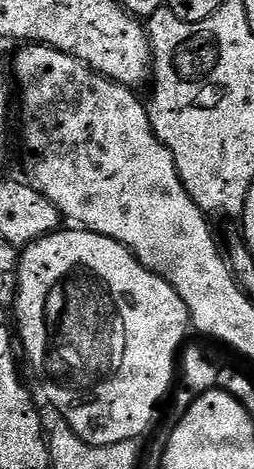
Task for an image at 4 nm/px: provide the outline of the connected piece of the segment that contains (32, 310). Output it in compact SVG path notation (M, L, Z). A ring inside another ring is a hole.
M87 229L72 230L76 231L53 231L52 234L23 248L18 268L20 292L16 295L16 311L20 314L18 339L19 342L20 339L24 342L24 351L28 354L29 361L64 394L65 403L61 405L59 414L68 422L69 427L74 429L79 439L85 439L94 445L114 445L131 439L139 440L140 435L146 434L148 426L155 421L156 406L163 401L164 394L172 387L172 371L174 375L178 367L178 352L185 346L184 338L187 337L188 331L190 332L188 310L176 290L161 275L147 271L127 247L110 237Z

